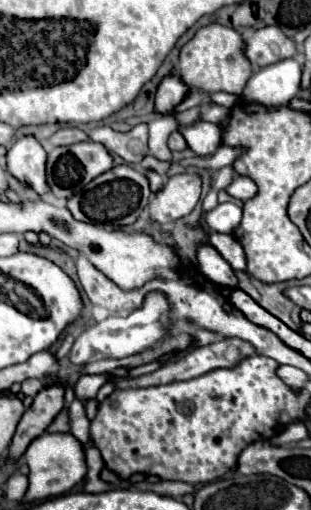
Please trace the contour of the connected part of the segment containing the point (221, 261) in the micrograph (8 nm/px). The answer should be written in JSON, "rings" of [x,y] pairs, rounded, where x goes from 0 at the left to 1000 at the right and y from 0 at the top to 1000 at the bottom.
{"rings":[[[646,475],[633,482],[633,518],[646,537],[698,557],[698,561],[762,561],[762,545],[749,525],[736,522],[736,514],[672,478],[672,475]]]}

